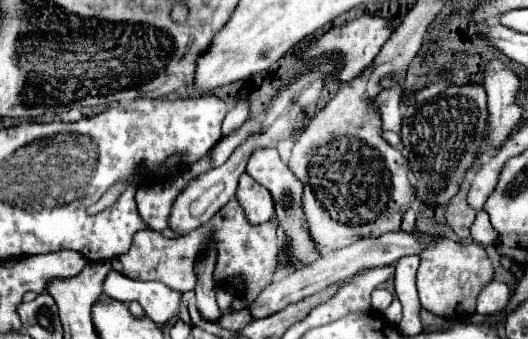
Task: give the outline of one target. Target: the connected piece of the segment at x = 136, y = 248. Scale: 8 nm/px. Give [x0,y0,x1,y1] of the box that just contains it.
[111,199,279,303]

